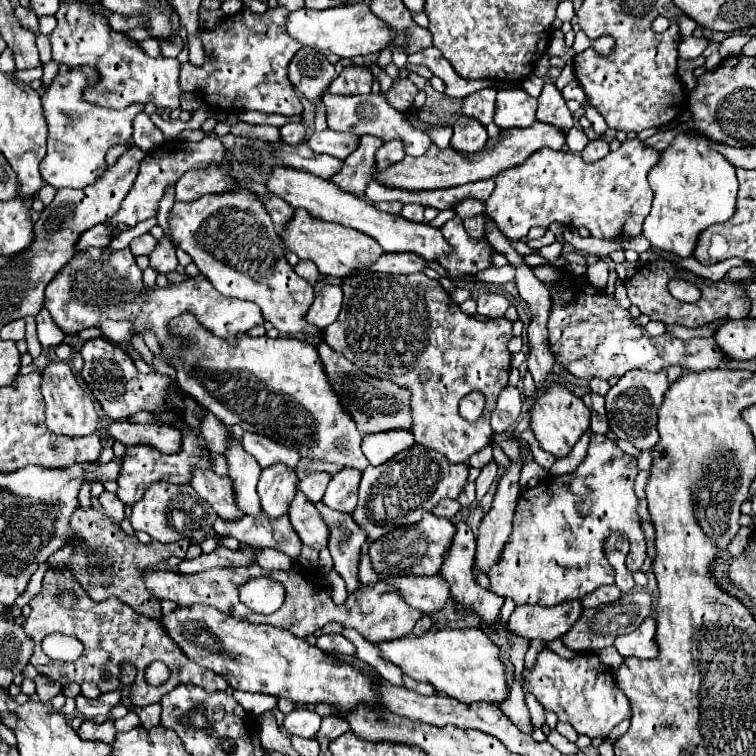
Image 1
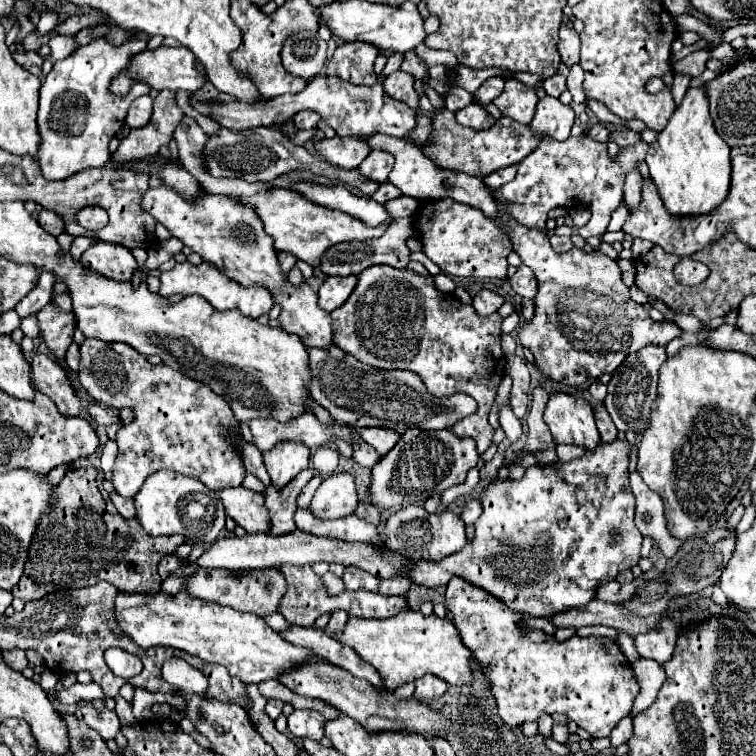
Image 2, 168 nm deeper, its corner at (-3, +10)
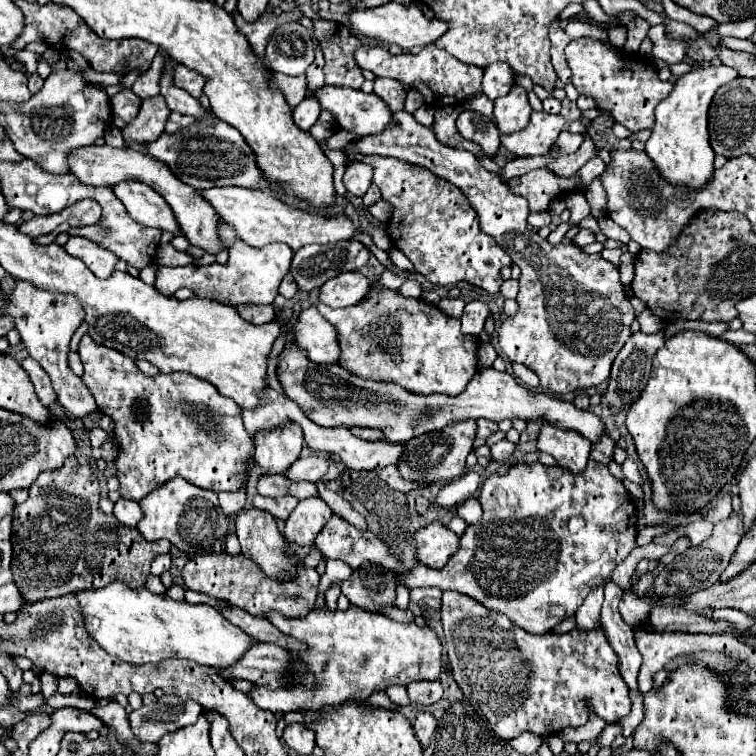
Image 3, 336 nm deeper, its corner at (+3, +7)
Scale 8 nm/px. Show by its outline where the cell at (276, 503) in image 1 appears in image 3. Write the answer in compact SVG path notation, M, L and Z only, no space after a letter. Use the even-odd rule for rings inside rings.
M295 423L261 431L255 439L255 461L267 473L283 475L301 455L303 431Z

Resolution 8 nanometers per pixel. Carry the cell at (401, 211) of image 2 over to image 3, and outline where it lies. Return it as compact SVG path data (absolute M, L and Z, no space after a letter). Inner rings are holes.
M379 201L379 203L375 203L375 205L371 205L369 207L369 213L377 219L377 221L381 221L381 223L387 223L389 219L391 219L391 213L393 213L393 209L389 209L389 203L385 203L385 201Z

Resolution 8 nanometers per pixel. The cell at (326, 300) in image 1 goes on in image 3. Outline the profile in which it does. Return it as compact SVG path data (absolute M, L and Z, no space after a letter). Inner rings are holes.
M359 271L341 273L321 285L319 303L327 307L351 307L369 293L369 279Z

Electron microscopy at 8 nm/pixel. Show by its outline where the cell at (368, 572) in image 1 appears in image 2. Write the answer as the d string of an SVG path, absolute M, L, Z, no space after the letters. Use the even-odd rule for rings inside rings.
M387 578L387 580L381 580L381 586L379 586L379 592L389 596L389 594L407 594L411 582L407 578Z

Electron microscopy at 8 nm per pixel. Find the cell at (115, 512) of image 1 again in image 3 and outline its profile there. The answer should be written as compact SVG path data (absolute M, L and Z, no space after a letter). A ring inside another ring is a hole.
M119 499L115 503L115 509L113 509L113 515L127 527L135 527L139 523L139 519L143 517L141 513L141 507L137 501L129 501L129 499Z

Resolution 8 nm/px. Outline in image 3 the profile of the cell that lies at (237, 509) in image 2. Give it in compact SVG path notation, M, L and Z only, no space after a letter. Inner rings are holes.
M245 509L235 517L235 533L241 543L241 553L253 559L269 577L285 579L293 575L299 563L285 559L285 539L273 515L261 509Z

